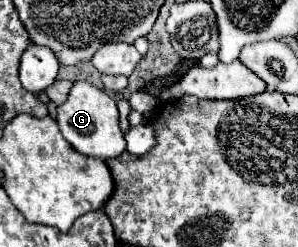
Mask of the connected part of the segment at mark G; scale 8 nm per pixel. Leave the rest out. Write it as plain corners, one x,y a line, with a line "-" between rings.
75,82
69,90
67,100
57,108
57,124
65,140
81,154
95,156
101,160
117,158
121,152
125,152
125,138
119,130
119,110
111,96
107,96
103,90
95,88
89,82

